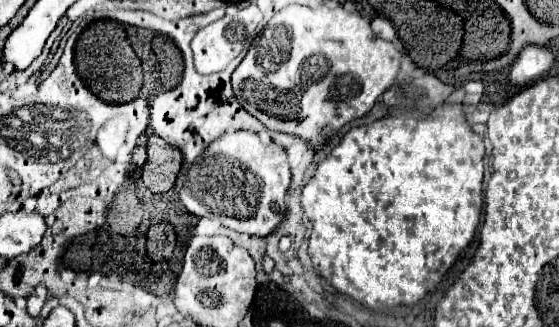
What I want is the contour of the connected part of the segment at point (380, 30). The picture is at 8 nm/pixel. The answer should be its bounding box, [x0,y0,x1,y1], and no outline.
[372,18,396,40]

